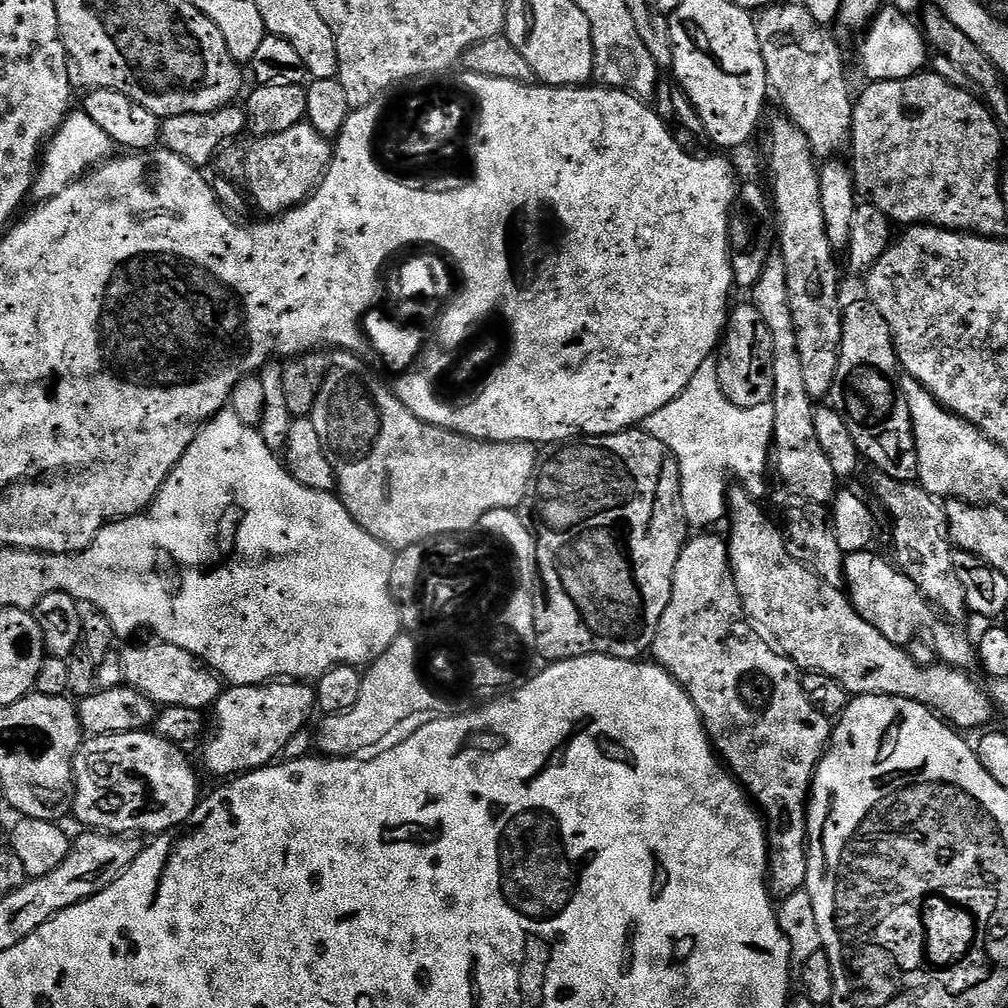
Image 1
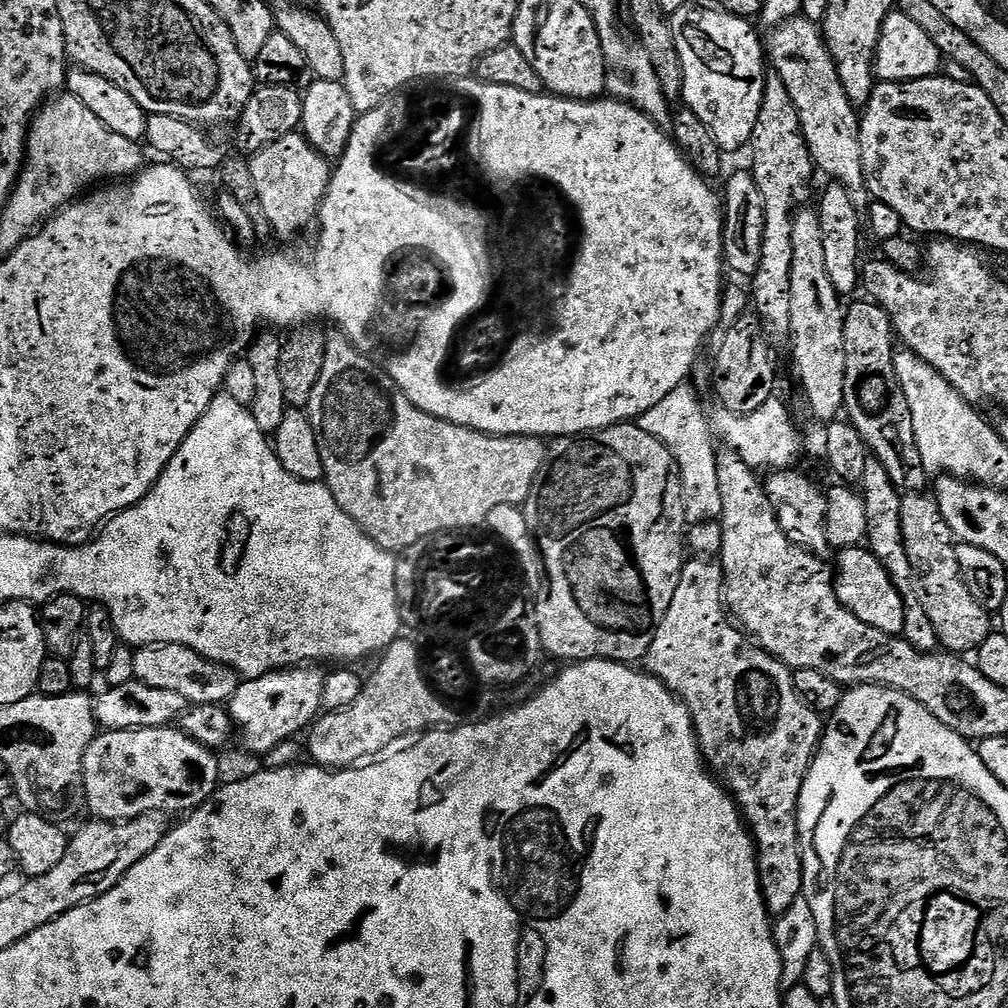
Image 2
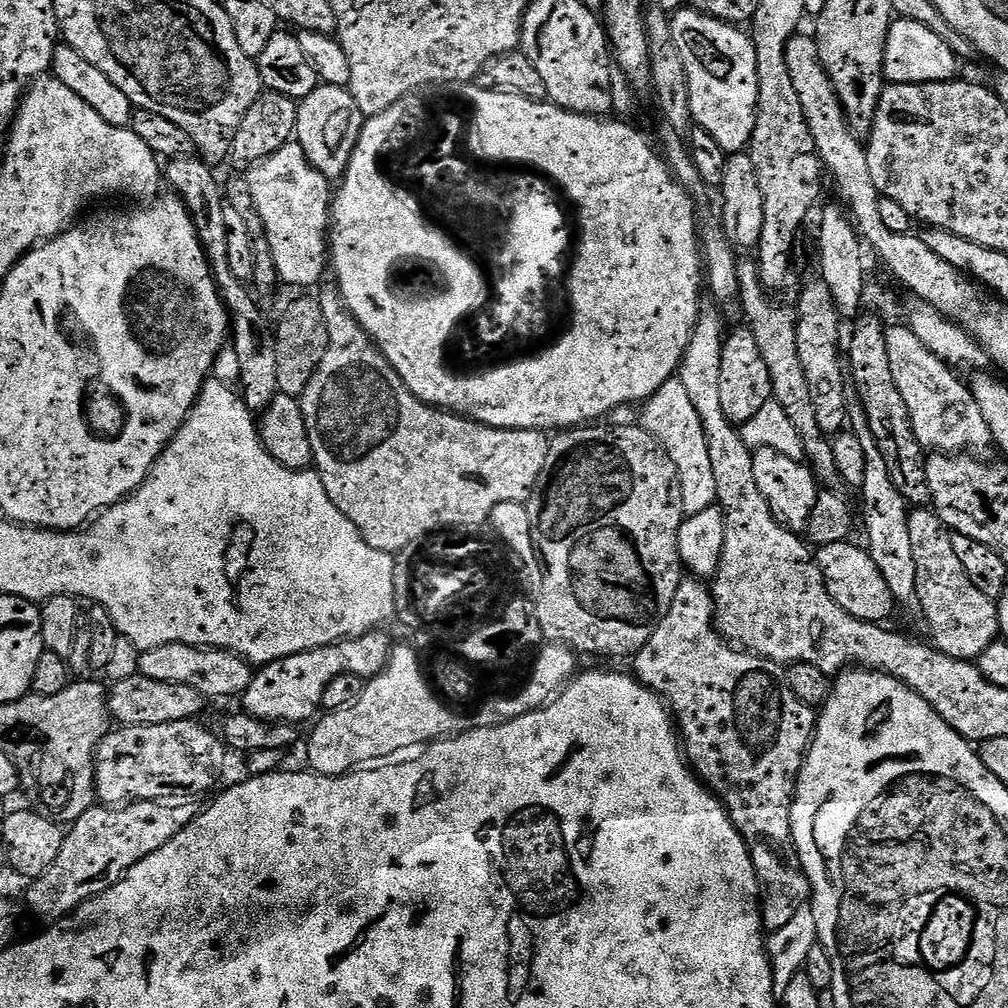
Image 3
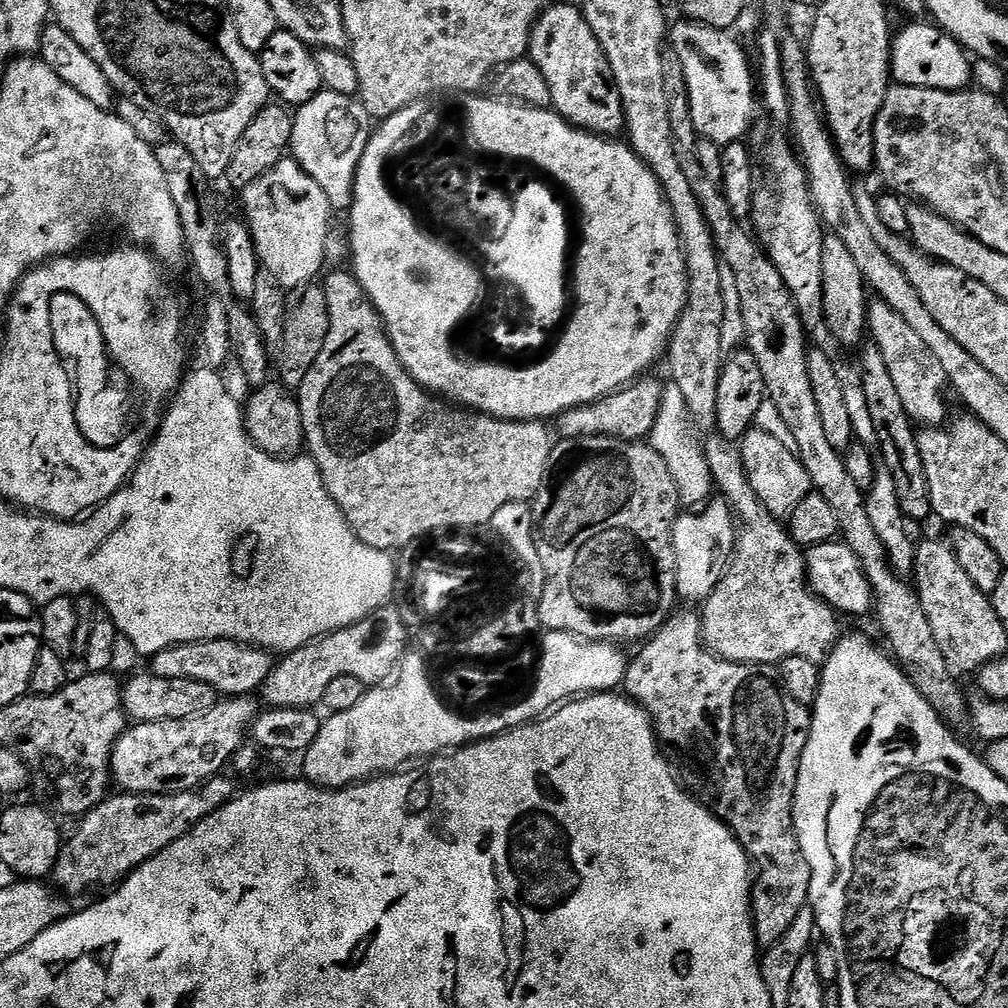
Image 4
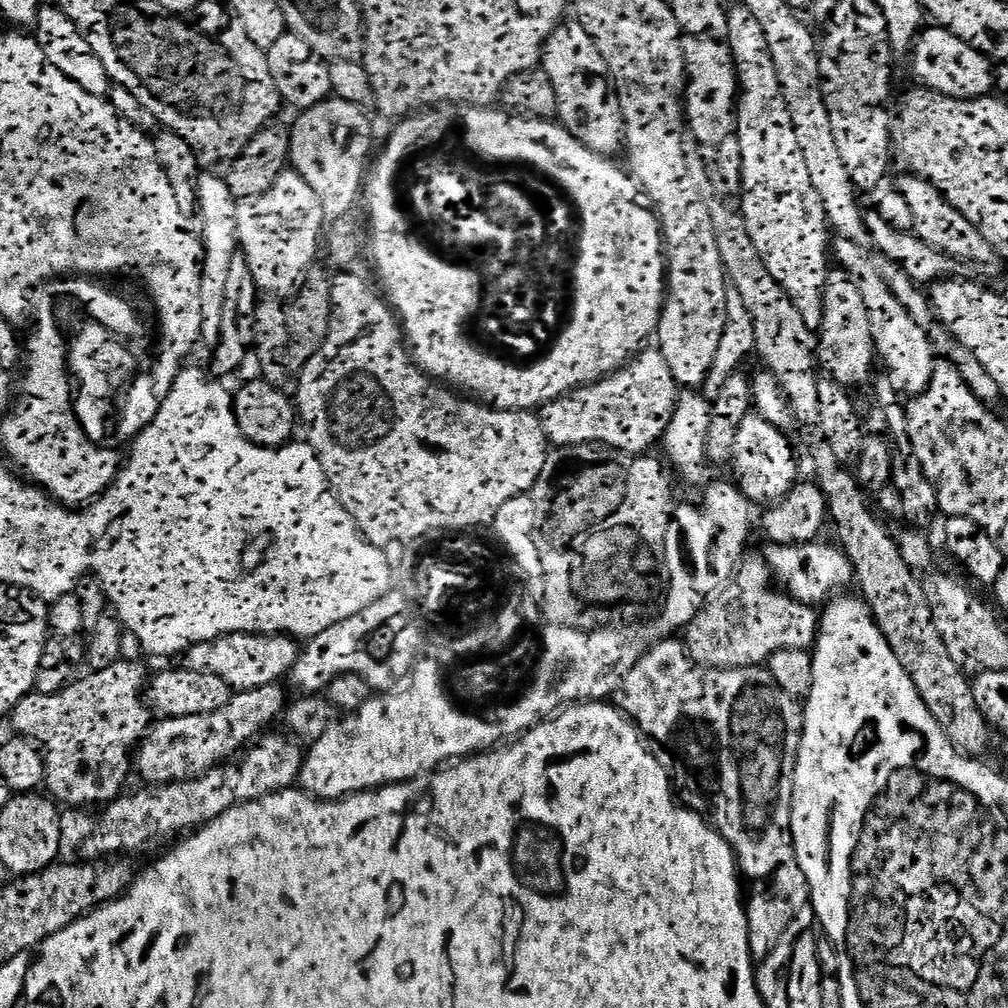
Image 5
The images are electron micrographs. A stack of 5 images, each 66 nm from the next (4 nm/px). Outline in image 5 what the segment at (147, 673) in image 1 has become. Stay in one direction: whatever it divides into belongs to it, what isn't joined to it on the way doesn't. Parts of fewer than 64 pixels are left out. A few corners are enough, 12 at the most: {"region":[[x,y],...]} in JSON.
{"region":[[226,634],[192,645],[186,667],[245,692],[283,681],[291,636]]}

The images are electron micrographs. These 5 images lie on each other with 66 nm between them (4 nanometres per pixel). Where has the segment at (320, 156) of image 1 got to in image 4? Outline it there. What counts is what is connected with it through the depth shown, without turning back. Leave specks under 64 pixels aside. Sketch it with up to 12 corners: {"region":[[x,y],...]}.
{"region":[[280,158],[245,186],[263,271],[311,285],[334,217],[323,187]]}

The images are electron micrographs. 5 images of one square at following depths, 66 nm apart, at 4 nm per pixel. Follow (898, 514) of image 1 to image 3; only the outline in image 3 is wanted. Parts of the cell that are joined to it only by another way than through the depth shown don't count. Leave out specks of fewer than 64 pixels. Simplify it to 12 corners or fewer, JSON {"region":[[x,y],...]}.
{"region":[[909,511],[931,643],[979,661],[997,643],[986,598],[935,511]]}

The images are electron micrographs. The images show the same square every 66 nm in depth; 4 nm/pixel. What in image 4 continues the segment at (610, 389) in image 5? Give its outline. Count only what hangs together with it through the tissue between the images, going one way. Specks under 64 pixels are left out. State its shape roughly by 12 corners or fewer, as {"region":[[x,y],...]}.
{"region":[[641,378],[558,417],[559,435],[643,441],[661,385]]}

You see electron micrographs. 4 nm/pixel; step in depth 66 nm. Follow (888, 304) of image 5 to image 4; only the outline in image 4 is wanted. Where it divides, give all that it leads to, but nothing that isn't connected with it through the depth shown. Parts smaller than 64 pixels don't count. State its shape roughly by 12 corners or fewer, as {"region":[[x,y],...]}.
{"region":[[879,298],[868,332],[920,426],[945,419],[942,362]]}

